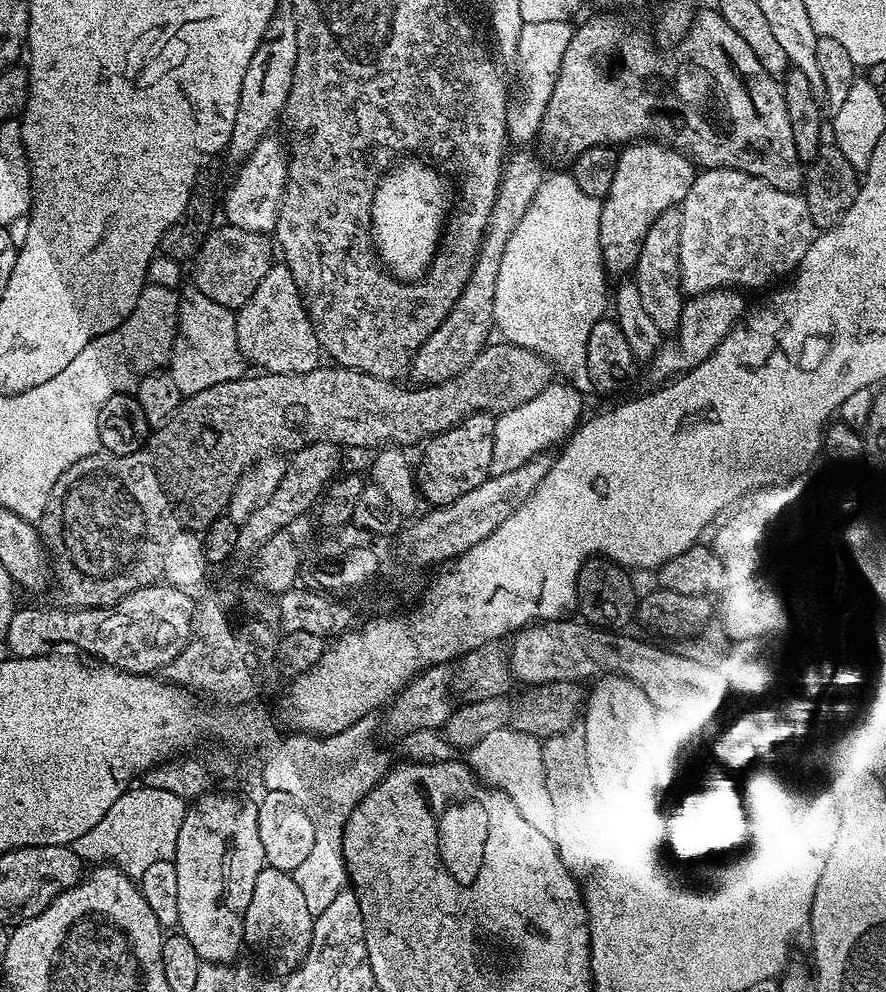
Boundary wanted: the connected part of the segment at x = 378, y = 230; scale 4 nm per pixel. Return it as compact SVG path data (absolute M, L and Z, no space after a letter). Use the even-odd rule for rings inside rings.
M408 158L385 172L376 188L372 203L372 238L376 242L376 254L381 265L396 279L419 280L428 271L442 239L442 229L446 223L446 213L449 211L447 208L448 192L444 189L444 180L430 165L419 164L416 158Z

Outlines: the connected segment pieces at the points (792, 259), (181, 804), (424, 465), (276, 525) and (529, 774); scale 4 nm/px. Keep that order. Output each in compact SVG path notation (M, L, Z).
M737 168L703 169L678 211L682 218L680 287L689 297L716 288L760 288L775 276L787 277L795 272L818 235L816 223L810 218L810 210L800 192L778 190L770 182Z
M134 786L110 806L110 810L93 830L76 838L70 847L81 861L90 860L90 863L98 864L105 860L138 880L153 863L175 859L178 833L186 812L187 803L176 794Z
M476 412L467 416L461 424L450 430L439 432L423 445L424 461L418 466L419 495L429 500L429 505L449 504L462 494L470 494L474 486L482 486L482 482L490 475L490 458L494 458L494 426L495 419L487 412Z
M308 442L304 447L295 449L291 453L292 461L287 461L284 477L278 482L278 490L274 490L267 504L261 504L258 510L254 510L254 514L250 514L245 524L239 525L239 543L244 546L265 544L271 536L278 534L278 530L282 530L300 516L311 513L326 485L337 475L336 467L340 464L340 456L336 451L337 445L332 442Z
M511 726L494 730L494 734L486 734L482 742L467 749L466 763L473 773L487 787L498 792L505 792L518 806L518 814L530 822L530 826L547 829L552 823L552 807L550 794L546 790L546 774L542 770L541 741L525 732L515 732Z

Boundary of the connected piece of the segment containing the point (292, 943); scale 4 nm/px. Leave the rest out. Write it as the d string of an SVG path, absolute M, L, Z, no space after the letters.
M266 866L258 874L258 882L254 882L250 906L246 906L244 944L253 944L281 974L287 974L295 970L306 958L312 941L313 919L302 890L291 872Z

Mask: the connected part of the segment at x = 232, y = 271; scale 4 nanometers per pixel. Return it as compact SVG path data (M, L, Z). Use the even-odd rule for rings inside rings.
M225 223L224 228L220 227L213 227L196 252L191 265L193 268L190 280L197 290L218 302L219 306L239 310L248 301L250 294L258 290L258 282L262 282L262 278L266 278L266 274L271 270L274 263L274 244L262 232L242 230L229 223Z

